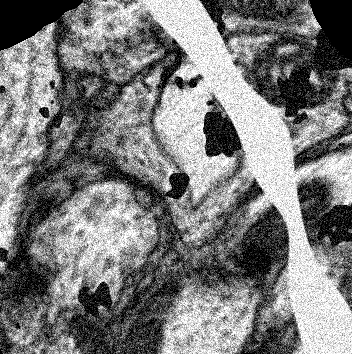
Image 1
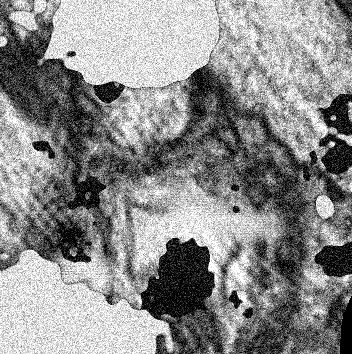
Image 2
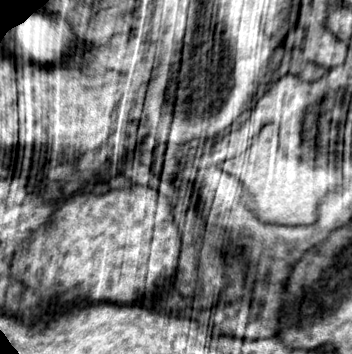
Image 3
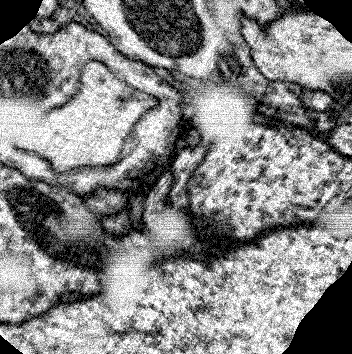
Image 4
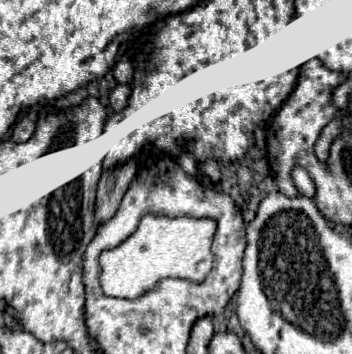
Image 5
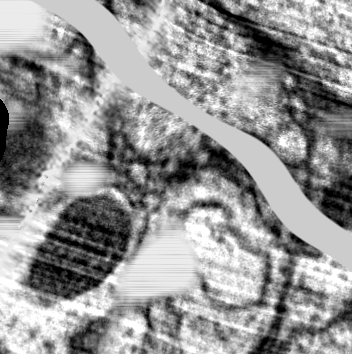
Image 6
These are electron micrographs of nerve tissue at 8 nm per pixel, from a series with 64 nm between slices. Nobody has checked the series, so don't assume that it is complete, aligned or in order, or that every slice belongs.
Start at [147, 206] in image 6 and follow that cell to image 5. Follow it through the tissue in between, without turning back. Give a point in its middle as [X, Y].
[316, 307]

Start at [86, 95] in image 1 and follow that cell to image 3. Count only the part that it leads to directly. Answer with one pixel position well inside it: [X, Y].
[267, 294]

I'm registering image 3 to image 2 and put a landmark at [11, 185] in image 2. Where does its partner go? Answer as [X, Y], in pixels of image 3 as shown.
[103, 87]

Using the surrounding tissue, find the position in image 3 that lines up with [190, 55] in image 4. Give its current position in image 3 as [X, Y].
[177, 123]

